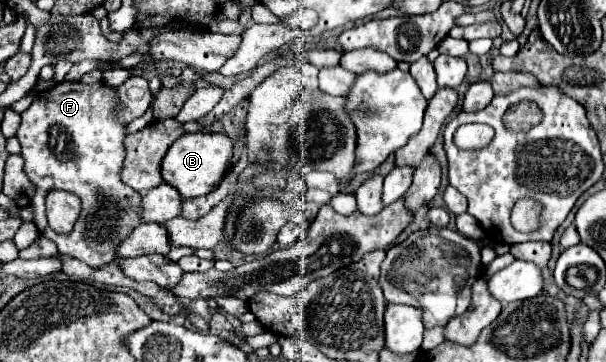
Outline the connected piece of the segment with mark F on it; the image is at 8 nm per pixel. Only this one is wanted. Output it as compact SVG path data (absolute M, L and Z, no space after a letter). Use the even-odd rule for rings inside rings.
M62 81L54 85L50 91L44 91L36 95L32 105L22 113L22 123L16 133L20 145L22 145L22 157L24 157L24 173L28 179L38 187L36 195L30 201L32 213L34 213L34 225L38 227L40 235L46 239L54 241L58 251L70 257L80 259L82 263L98 269L104 267L112 261L118 259L118 245L142 223L142 195L128 185L122 183L120 171L122 171L122 161L126 157L126 125L122 125L116 119L116 111L122 109L118 101L118 91L116 87L110 87L106 83L70 83ZM48 189L66 189L70 193L76 193L82 201L82 211L78 221L74 223L74 229L68 235L58 235L48 221L44 219L44 197Z

